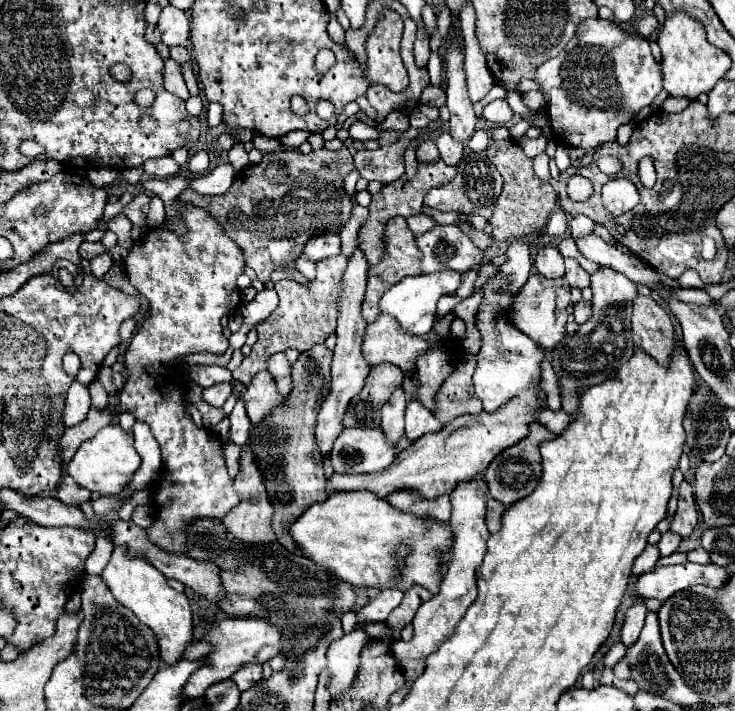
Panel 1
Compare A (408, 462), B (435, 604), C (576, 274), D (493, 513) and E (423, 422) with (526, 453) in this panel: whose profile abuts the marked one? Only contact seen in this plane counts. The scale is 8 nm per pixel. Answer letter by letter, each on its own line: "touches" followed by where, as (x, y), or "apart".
A: touches (508, 447)
B: touches (487, 485)
C: apart
D: touches (497, 500)
E: apart

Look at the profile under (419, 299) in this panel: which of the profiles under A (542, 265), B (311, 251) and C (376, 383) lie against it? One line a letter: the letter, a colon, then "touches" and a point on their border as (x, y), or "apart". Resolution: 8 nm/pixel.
A: apart
B: apart
C: apart

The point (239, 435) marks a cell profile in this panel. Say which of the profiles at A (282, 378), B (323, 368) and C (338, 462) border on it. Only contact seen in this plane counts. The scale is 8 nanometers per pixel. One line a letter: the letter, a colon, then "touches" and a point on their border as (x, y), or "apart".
A: apart
B: touches (248, 433)
C: apart

